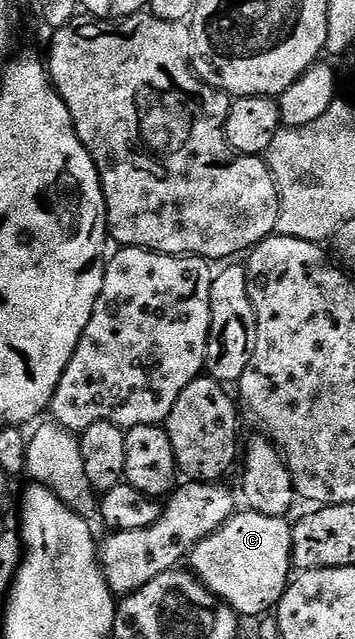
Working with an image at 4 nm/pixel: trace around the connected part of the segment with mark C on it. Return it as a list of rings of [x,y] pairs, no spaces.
[[[234,512],[221,527],[193,546],[187,557],[188,568],[198,581],[242,618],[276,610],[295,569],[290,522],[285,517],[244,512]]]

